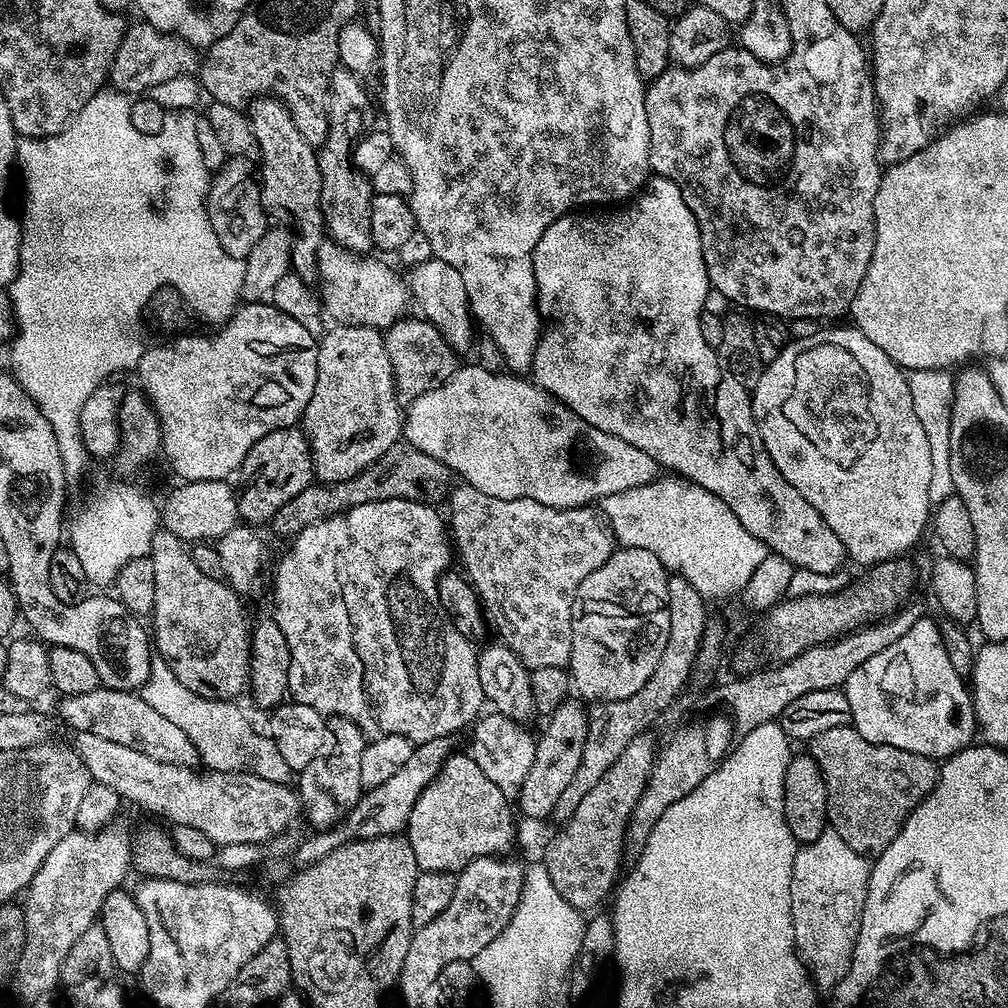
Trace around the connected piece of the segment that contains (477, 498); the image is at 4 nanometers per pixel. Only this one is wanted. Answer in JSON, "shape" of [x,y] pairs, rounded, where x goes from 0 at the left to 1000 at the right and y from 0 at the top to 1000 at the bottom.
{"shape":[[[461,478],[457,479],[456,482],[457,484],[455,482],[449,483],[442,496],[442,501],[444,500],[445,506],[448,507],[448,516],[446,512],[446,536],[454,549],[454,556],[460,559],[461,564],[459,563],[459,566],[467,575],[468,582],[471,583],[472,590],[476,592],[487,618],[489,615],[492,618],[493,625],[496,626],[495,634],[508,643],[510,649],[514,649],[514,653],[525,665],[542,661],[563,664],[565,660],[565,649],[567,648],[567,602],[569,601],[569,593],[573,589],[573,581],[577,581],[577,577],[581,577],[581,573],[585,569],[589,569],[589,565],[593,565],[593,562],[597,562],[608,550],[609,533],[604,521],[590,508],[591,513],[586,508],[588,505],[583,502],[547,504],[528,496],[499,497],[495,494],[478,490],[477,486],[472,486],[470,482]]]}

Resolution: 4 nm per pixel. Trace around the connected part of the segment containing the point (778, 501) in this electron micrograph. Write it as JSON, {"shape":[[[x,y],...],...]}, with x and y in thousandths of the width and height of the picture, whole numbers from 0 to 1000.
{"shape":[[[648,174],[637,189],[622,204],[612,205],[610,208],[595,208],[590,214],[590,209],[575,208],[570,212],[564,212],[554,216],[534,236],[534,244],[530,248],[530,276],[532,277],[532,304],[536,307],[537,314],[543,320],[539,322],[536,338],[532,344],[526,373],[535,385],[539,385],[548,395],[557,397],[562,405],[581,418],[585,424],[592,424],[603,432],[615,435],[631,442],[646,454],[652,456],[656,465],[678,474],[684,480],[698,483],[704,490],[710,491],[720,499],[724,506],[731,511],[732,517],[748,532],[759,540],[763,549],[780,554],[787,563],[799,563],[808,565],[811,569],[823,570],[832,568],[836,560],[839,560],[839,549],[831,530],[819,522],[815,510],[788,486],[780,474],[768,462],[764,450],[754,434],[754,428],[750,422],[750,416],[746,410],[746,395],[743,386],[735,378],[729,375],[720,375],[719,366],[712,352],[711,346],[705,345],[696,335],[696,315],[699,307],[701,292],[704,287],[700,260],[696,254],[696,236],[692,232],[692,220],[681,204],[681,196],[677,196],[677,188],[667,179],[659,175]]]}

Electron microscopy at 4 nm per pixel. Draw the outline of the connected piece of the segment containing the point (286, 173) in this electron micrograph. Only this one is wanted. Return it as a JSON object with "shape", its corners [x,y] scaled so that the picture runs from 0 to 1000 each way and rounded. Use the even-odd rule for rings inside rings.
{"shape":[[[255,97],[249,100],[249,107],[250,133],[258,146],[256,182],[262,209],[275,223],[288,228],[290,233],[288,262],[294,273],[303,280],[313,279],[315,274],[313,260],[317,257],[317,244],[323,238],[321,213],[317,207],[314,148],[309,147],[304,137],[296,133],[296,125],[292,125],[292,117],[286,111],[285,105],[279,103],[277,99]]]}

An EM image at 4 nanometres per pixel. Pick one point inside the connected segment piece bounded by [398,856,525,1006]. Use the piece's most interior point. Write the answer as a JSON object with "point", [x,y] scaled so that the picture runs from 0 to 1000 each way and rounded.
{"point":[483,883]}

